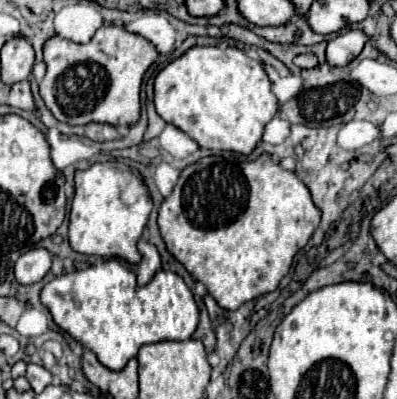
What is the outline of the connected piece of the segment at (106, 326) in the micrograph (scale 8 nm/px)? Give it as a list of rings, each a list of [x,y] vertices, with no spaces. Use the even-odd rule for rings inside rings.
[[[116,258],[106,260],[98,266],[90,266],[86,270],[76,270],[70,274],[56,276],[42,288],[40,300],[50,310],[54,322],[64,332],[80,340],[84,348],[90,348],[98,356],[98,360],[110,370],[122,370],[126,362],[138,354],[138,348],[142,344],[152,344],[162,340],[188,340],[194,334],[194,328],[198,326],[198,306],[182,276],[178,276],[176,272],[158,270],[156,276],[150,280],[150,284],[138,286],[136,274]]]

